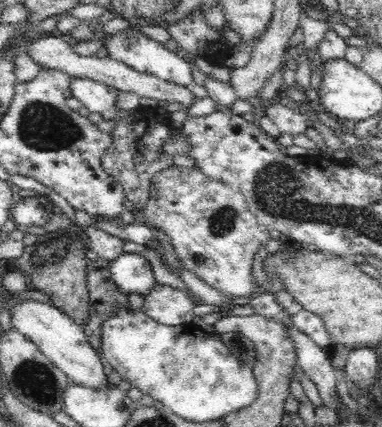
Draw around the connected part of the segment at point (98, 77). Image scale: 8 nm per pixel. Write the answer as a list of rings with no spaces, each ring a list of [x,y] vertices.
[[[59,33],[44,34],[32,40],[28,46],[28,56],[40,67],[61,70],[72,78],[91,78],[96,82],[101,82],[114,88],[119,92],[133,92],[144,98],[154,98],[154,100],[168,102],[178,102],[186,112],[192,104],[193,93],[191,86],[178,86],[177,84],[162,80],[157,76],[148,73],[141,73],[127,64],[110,59],[108,57],[99,58],[94,56],[80,56],[72,49],[72,42]]]

